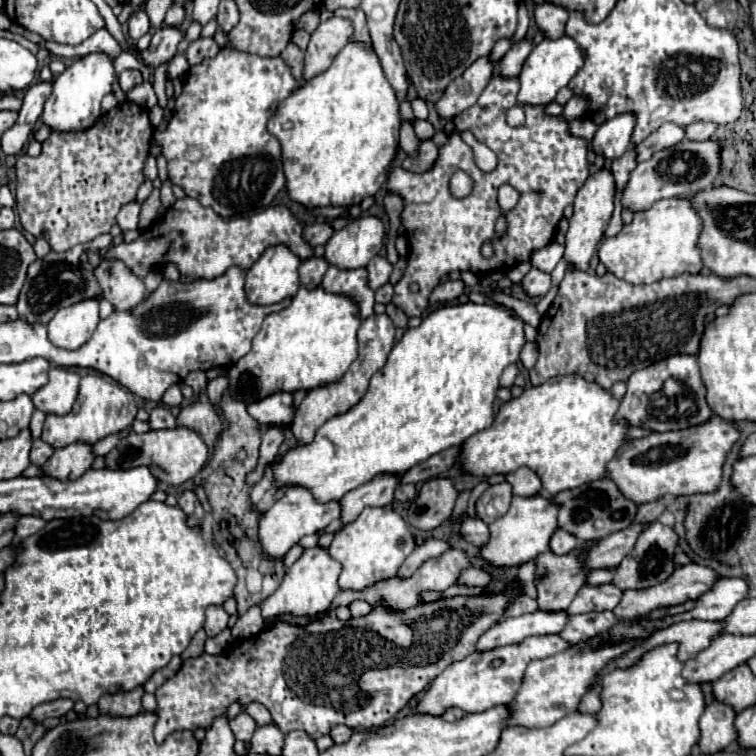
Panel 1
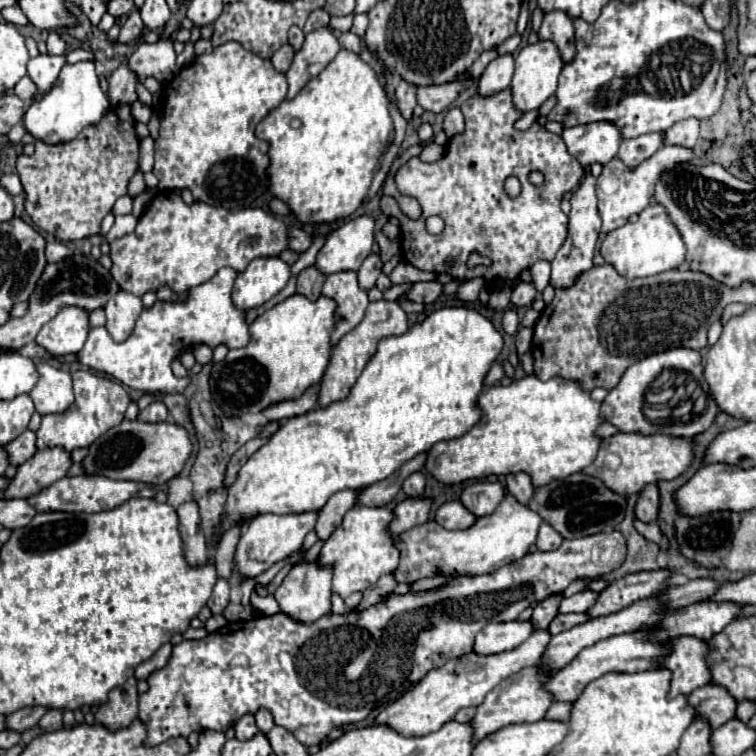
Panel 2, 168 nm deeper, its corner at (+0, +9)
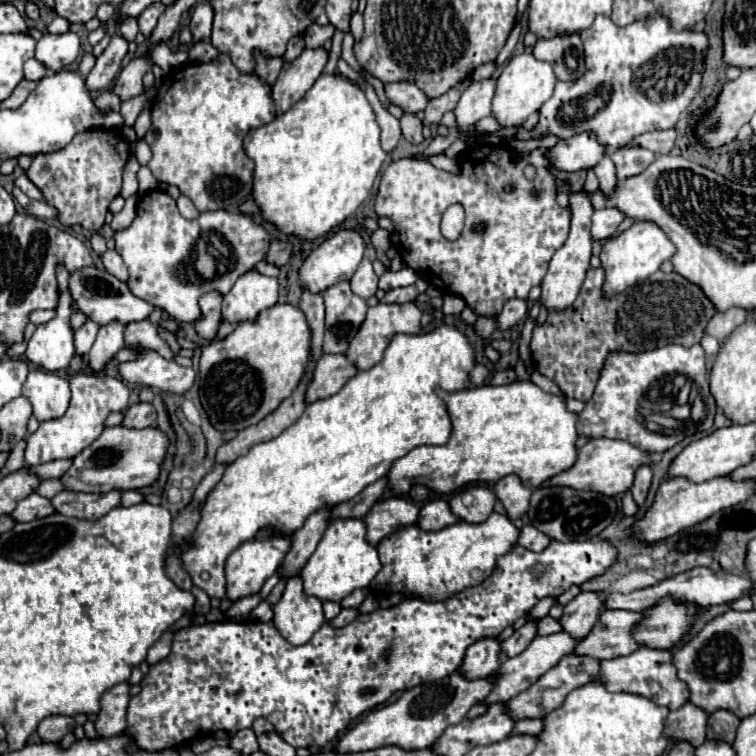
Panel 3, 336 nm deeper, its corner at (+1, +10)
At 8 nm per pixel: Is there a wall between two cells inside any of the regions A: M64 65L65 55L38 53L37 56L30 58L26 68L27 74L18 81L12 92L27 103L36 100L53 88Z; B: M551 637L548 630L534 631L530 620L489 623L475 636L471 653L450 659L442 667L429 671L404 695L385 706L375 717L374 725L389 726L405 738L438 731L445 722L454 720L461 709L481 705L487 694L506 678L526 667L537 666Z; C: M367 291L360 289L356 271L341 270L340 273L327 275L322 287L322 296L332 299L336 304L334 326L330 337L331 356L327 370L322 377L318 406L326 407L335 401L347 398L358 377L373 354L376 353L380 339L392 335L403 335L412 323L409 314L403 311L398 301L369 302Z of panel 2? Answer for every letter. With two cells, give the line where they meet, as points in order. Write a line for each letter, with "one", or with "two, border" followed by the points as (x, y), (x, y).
A: two, border (27, 73), (36, 86), (32, 99)
B: two, border (534, 632), (515, 648), (509, 650), (493, 654), (473, 652)
C: two, border (369, 302), (360, 321), (332, 348)

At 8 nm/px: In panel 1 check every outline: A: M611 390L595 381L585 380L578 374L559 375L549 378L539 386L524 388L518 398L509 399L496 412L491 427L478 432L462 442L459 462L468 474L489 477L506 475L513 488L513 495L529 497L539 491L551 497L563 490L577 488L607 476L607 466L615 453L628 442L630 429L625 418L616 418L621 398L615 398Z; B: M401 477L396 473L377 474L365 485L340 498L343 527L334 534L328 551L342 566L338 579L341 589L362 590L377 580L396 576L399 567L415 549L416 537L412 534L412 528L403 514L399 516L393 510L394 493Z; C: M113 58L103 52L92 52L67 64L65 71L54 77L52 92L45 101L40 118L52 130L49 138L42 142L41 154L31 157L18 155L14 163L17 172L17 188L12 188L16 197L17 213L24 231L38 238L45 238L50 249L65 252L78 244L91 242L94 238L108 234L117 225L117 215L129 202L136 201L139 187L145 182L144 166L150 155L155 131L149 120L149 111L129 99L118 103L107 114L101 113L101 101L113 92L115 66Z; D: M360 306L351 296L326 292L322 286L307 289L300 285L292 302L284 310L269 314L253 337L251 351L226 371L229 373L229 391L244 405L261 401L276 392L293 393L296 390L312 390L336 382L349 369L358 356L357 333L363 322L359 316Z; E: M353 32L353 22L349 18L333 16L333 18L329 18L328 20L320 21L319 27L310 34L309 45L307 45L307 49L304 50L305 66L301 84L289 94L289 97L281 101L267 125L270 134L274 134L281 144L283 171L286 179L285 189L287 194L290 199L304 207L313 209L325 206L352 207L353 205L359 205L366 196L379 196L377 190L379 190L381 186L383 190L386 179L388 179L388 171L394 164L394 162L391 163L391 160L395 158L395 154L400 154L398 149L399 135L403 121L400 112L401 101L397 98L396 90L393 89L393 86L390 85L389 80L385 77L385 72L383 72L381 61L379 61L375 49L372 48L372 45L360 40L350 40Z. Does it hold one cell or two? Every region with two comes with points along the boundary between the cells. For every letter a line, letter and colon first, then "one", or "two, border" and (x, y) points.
A: two, border (505, 474), (521, 465), (527, 465), (540, 480), (542, 490)
B: two, border (392, 506), (367, 506), (354, 519), (343, 525)
C: two, border (102, 114), (90, 126), (84, 129), (52, 131)
D: one
E: two, border (350, 40), (334, 56), (325, 69), (302, 81)

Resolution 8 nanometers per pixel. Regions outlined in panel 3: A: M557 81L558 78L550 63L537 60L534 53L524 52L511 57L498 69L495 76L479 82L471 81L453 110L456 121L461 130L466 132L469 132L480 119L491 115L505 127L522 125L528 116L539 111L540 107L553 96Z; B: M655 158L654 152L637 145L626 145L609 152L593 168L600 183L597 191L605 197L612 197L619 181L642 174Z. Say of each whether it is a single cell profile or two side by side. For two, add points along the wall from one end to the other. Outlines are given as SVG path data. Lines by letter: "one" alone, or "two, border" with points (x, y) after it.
A: two, border (496, 75), (495, 93), (491, 100), (492, 114)
B: two, border (609, 154), (608, 156), (615, 165), (616, 177), (619, 180)

